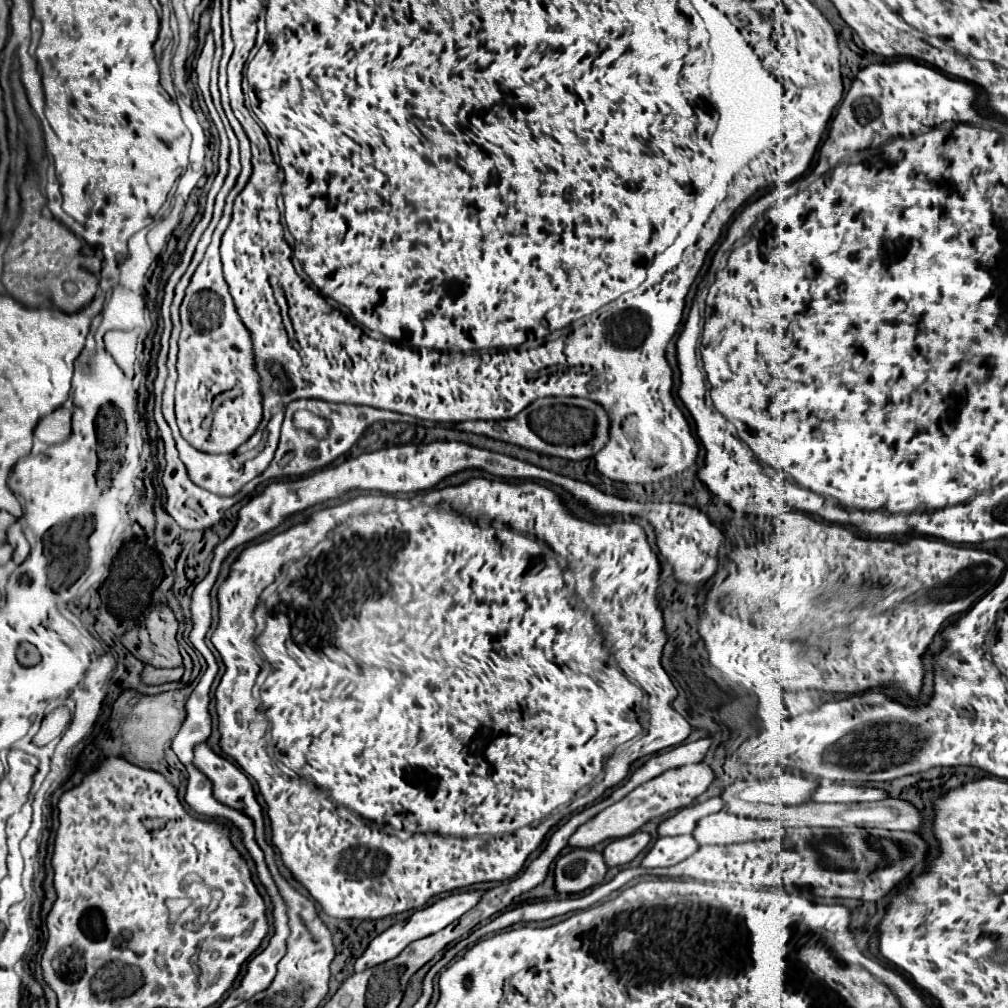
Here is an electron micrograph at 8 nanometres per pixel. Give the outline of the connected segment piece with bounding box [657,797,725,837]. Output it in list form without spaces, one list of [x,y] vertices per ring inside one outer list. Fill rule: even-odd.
[[[713,797],[713,799],[707,799],[703,803],[693,803],[689,807],[683,807],[679,809],[679,813],[675,813],[673,817],[665,819],[661,825],[659,825],[659,835],[665,837],[665,835],[683,835],[683,833],[691,833],[697,825],[699,819],[711,815],[711,813],[717,813],[725,809],[725,801],[721,797]]]

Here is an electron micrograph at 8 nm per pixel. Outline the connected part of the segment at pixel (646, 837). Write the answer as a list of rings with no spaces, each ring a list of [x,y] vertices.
[[[635,831],[627,837],[621,837],[621,839],[613,839],[603,855],[605,855],[605,861],[609,867],[615,867],[615,865],[625,865],[629,863],[635,855],[639,855],[647,845],[651,843],[651,835],[645,833],[645,831]]]

